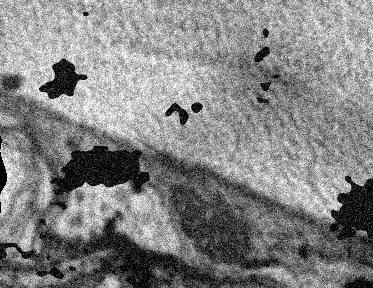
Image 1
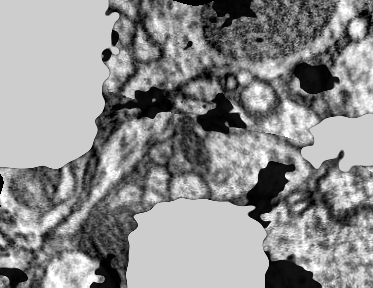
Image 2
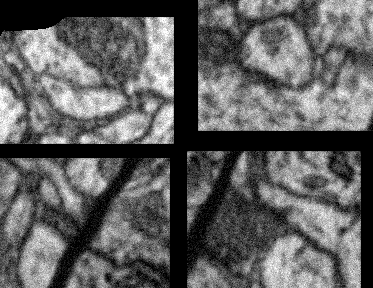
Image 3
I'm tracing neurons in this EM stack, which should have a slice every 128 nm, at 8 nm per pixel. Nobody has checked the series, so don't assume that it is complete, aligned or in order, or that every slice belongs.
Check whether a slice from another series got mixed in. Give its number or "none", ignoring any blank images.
1

